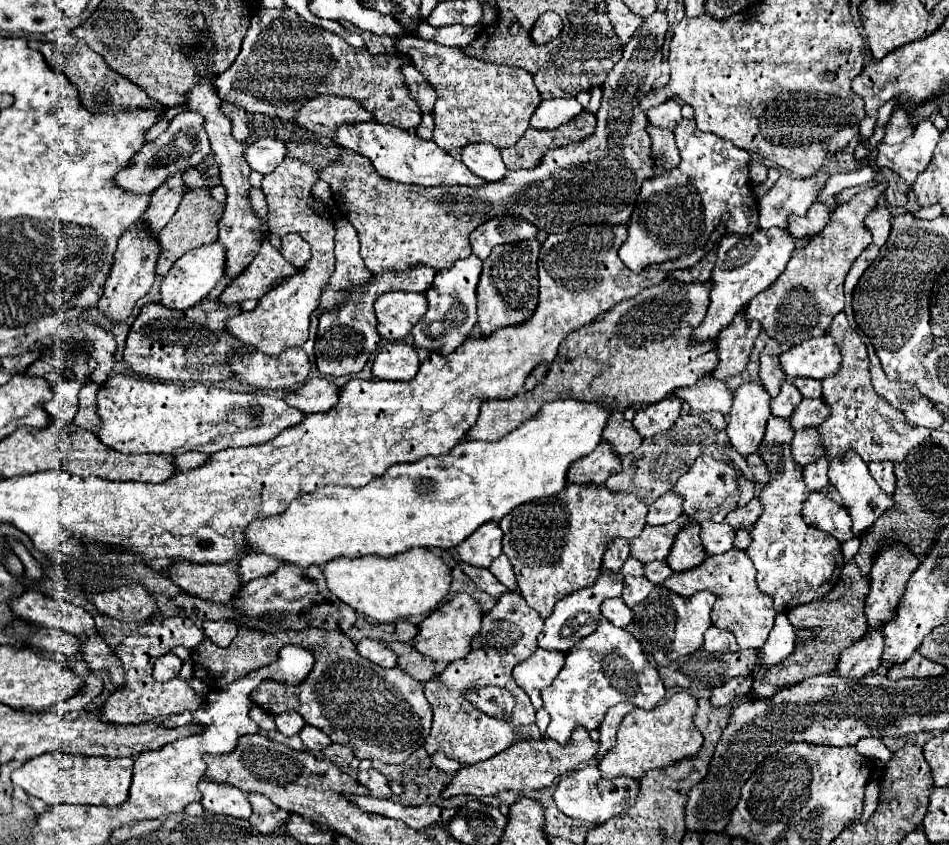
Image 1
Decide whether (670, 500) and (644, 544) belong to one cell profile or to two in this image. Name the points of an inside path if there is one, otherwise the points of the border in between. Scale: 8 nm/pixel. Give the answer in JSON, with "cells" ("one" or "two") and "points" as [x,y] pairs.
{"cells":"two","points":[[647,525],[657,526],[669,524],[670,522],[676,521],[676,518],[679,518],[680,516],[682,516],[682,514],[685,513]]}

